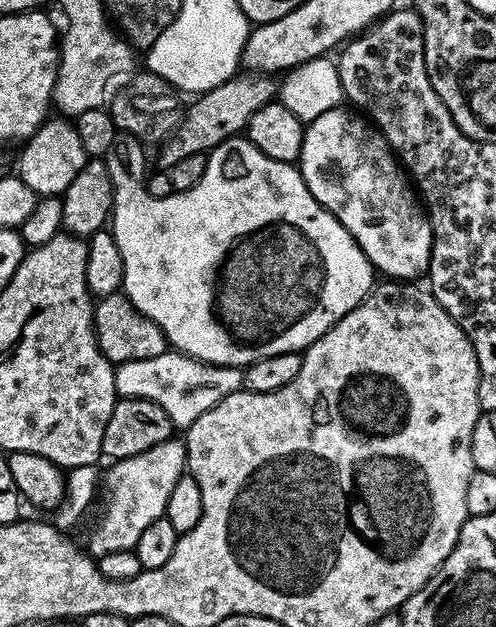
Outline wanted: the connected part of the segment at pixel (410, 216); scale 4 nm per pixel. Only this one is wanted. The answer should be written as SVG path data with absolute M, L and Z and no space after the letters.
M340 106L325 110L321 118L309 121L303 130L303 145L297 167L313 198L317 198L319 205L330 210L339 219L341 226L349 230L357 246L361 246L361 250L369 258L372 268L382 275L384 272L384 277L400 282L415 282L420 279L418 276L428 275L433 239L431 221L408 173L392 152L391 145L387 143L382 132L368 123L358 111Z

